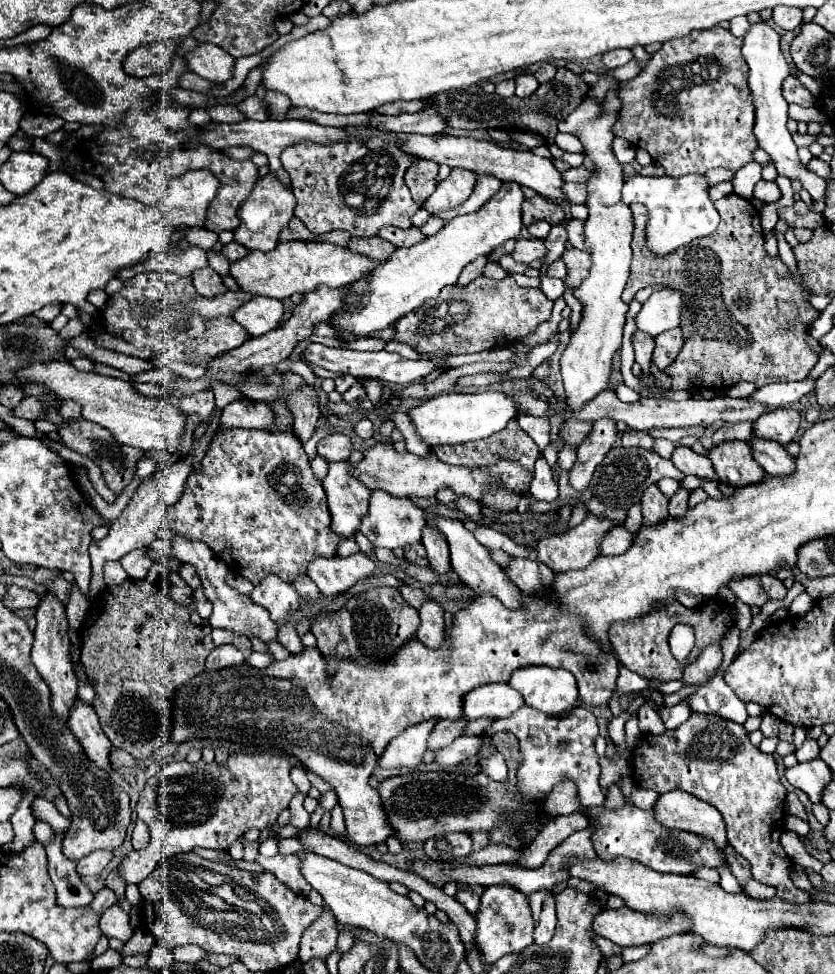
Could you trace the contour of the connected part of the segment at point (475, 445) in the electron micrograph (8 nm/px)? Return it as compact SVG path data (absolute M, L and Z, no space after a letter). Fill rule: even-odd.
M516 420L508 422L508 426L504 430L500 430L500 434L492 434L490 438L466 442L466 444L458 444L458 446L436 446L434 452L442 462L462 464L462 466L486 466L488 462L496 462L496 458L512 458L530 472L534 470L534 462L538 458L538 448L536 448L534 440L518 426Z

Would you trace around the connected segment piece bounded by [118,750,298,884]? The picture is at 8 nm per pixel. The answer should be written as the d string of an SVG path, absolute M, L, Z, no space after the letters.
M270 750L234 752L222 764L206 764L204 760L190 764L180 760L164 766L146 782L136 804L138 818L146 822L152 842L144 850L132 850L118 866L126 884L140 884L168 856L194 848L228 850L250 828L264 830L274 824L298 792L290 780L290 768L284 754Z

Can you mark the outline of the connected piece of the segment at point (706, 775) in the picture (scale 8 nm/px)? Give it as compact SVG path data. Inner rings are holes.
M692 714L676 730L666 730L660 736L650 736L650 734L642 736L638 746L632 750L632 778L636 780L638 786L654 790L658 794L666 794L670 790L684 790L712 804L724 818L728 842L734 846L734 850L740 856L744 856L750 862L754 880L774 886L778 890L778 896L788 902L808 902L810 894L796 888L790 880L792 862L780 844L780 834L784 830L782 826L784 826L786 788L780 784L774 756L762 754L756 746L752 746L744 726L716 716Z

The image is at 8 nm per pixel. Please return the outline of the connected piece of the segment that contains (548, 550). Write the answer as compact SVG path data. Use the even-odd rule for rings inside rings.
M586 516L576 528L568 528L564 534L550 534L536 546L540 562L548 564L556 574L568 570L584 570L596 556L600 556L600 542L604 534L614 528L616 522L606 518Z

